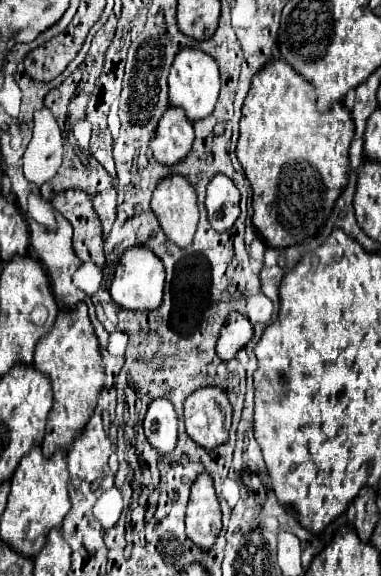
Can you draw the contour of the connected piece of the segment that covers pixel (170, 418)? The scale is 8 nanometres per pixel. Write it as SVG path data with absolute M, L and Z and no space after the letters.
M156 399L150 403L144 419L144 435L158 455L168 455L176 447L176 413L168 399Z

